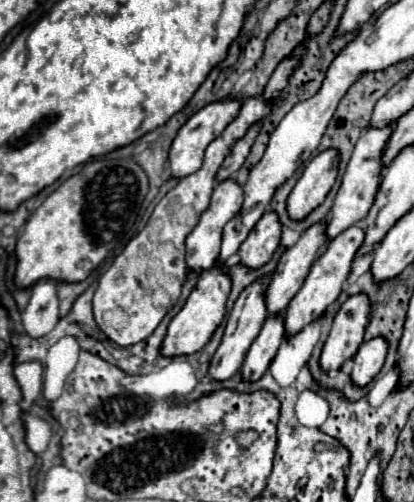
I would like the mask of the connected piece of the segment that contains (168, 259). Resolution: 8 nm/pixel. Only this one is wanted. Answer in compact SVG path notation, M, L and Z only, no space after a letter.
M246 99L238 117L216 137L204 155L204 163L198 171L182 177L174 189L170 189L162 201L156 205L146 227L128 241L124 251L114 259L112 267L100 277L98 289L94 293L94 319L98 327L118 345L130 347L148 339L166 313L180 299L182 285L188 275L186 267L186 247L184 241L190 231L200 221L200 215L208 209L212 191L218 183L218 169L234 143L244 137L252 123L268 117L272 107L264 99Z

